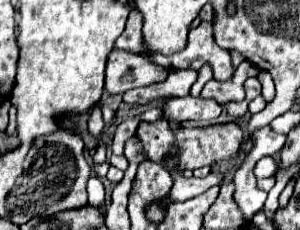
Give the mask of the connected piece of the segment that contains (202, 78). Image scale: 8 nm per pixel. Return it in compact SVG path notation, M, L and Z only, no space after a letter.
M205 64L201 70L199 70L199 78L197 78L197 82L193 84L193 88L191 88L191 96L199 96L199 92L201 92L201 88L209 82L213 78L213 70L211 70L211 66L209 64Z

